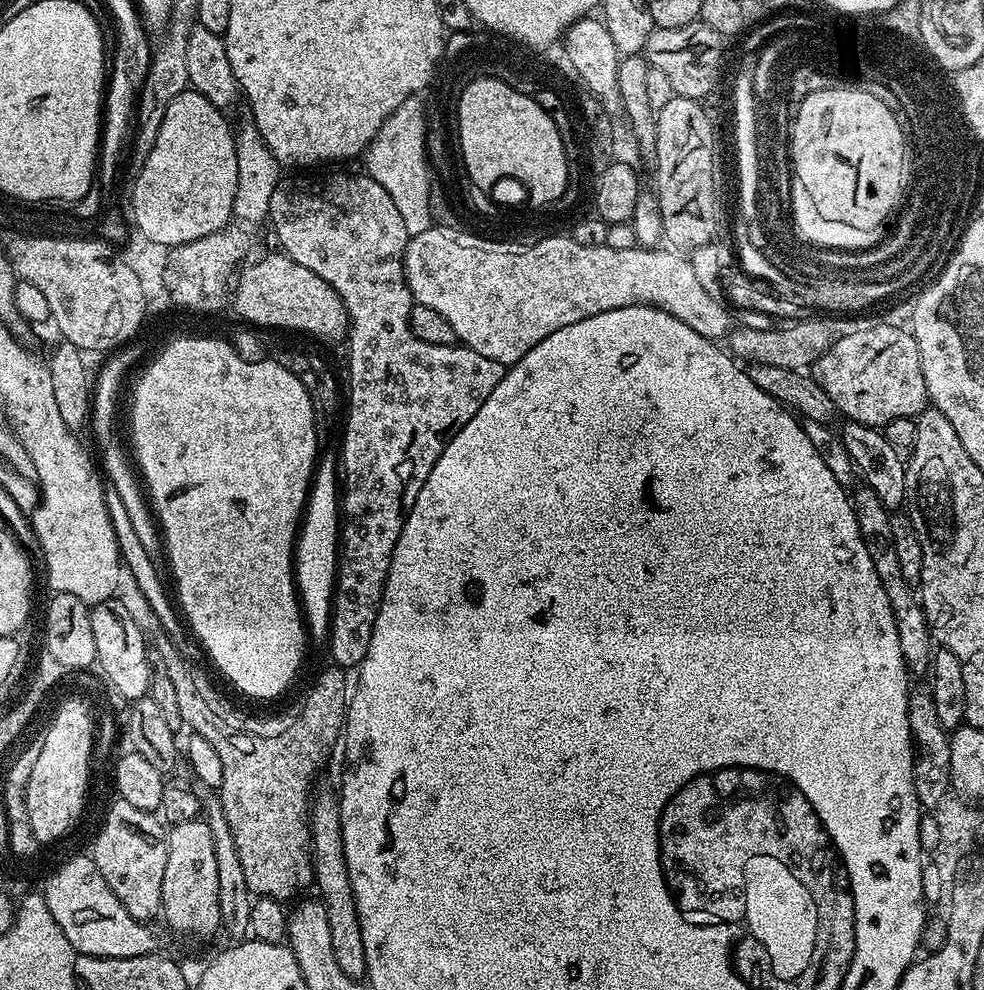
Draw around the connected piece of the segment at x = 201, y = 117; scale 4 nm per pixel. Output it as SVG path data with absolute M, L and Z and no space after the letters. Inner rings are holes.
M189 90L187 92L183 92L182 94L178 94L178 98L174 98L170 102L170 106L166 106L166 118L162 118L162 126L158 130L158 138L154 142L154 150L150 150L150 154L146 158L146 162L142 166L142 172L138 173L136 177L131 181L132 183L132 214L130 213L131 219L134 221L136 219L136 224L138 227L139 235L145 236L146 238L150 238L150 242L158 242L162 246L166 246L170 250L179 246L179 244L185 244L186 242L194 242L198 238L206 238L206 234L214 234L215 232L219 232L221 228L229 227L230 221L233 219L232 207L234 206L234 196L235 190L238 189L238 154L236 153L236 139L237 137L234 135L234 132L228 129L228 120L223 111L219 108L215 108L202 94L195 92L193 90Z

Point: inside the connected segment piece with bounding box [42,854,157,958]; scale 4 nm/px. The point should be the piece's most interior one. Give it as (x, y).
(87, 911)

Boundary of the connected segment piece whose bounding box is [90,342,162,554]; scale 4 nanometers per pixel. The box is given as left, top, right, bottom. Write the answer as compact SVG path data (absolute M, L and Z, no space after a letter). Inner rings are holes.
M129 342L129 343L125 344L123 348L115 349L115 351L113 351L111 353L111 355L109 355L107 357L107 359L109 359L109 360L105 359L103 361L103 363L101 363L100 370L99 370L99 372L96 373L96 386L95 386L95 389L94 389L94 395L92 397L92 415L90 417L90 428L91 428L91 431L93 431L93 430L96 431L96 440L97 440L97 442L100 443L100 444L104 444L104 468L105 468L106 471L109 472L110 475L112 475L112 480L110 480L111 487L116 488L118 490L118 494L122 498L122 502L126 502L126 511L128 511L130 513L130 522L134 522L134 531L137 532L138 538L142 542L142 546L146 546L146 550L148 552L156 554L156 553L159 553L158 552L159 548L160 548L160 551L161 551L161 548L162 548L162 540L161 540L161 537L158 535L157 521L154 519L153 513L150 511L150 504L149 504L149 501L146 499L145 493L142 491L141 481L138 479L137 473L134 471L133 465L130 463L129 453L126 451L126 448L125 448L126 453L124 453L124 448L123 448L122 445L120 445L119 438L116 437L116 403L118 403L119 400L120 400L120 387L122 387L123 384L124 384L124 375L126 375L127 372L130 371L131 368L134 367L135 364L138 363L139 360L140 360L140 352L139 352L138 349L135 348L134 345L135 345L135 343Z

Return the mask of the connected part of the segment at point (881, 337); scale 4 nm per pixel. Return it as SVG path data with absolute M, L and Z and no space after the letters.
M880 324L877 328L864 328L861 332L837 335L832 345L822 353L814 365L814 377L819 386L830 396L841 417L854 424L869 424L871 428L887 426L898 418L915 418L929 407L926 378L922 378L922 362L918 342L907 327L895 328L892 324Z

